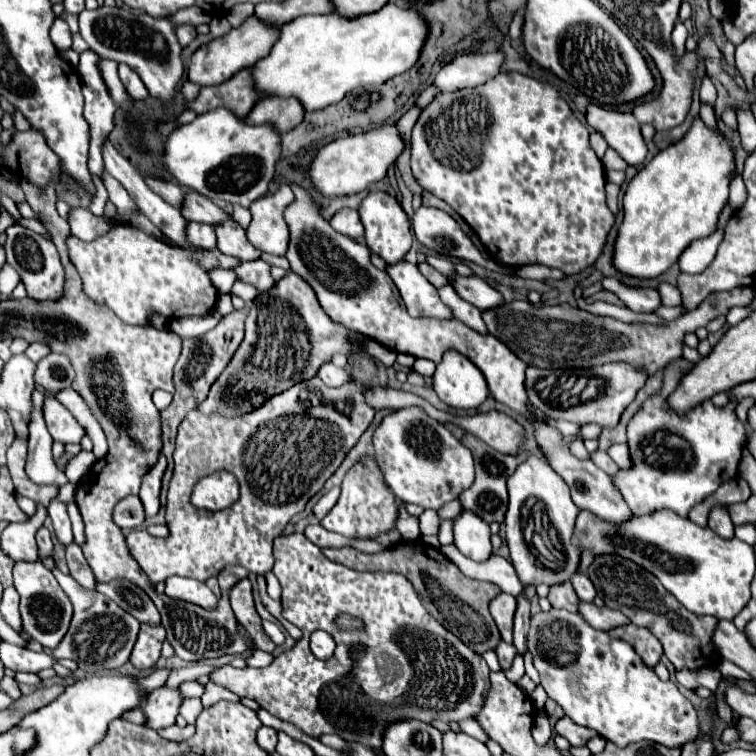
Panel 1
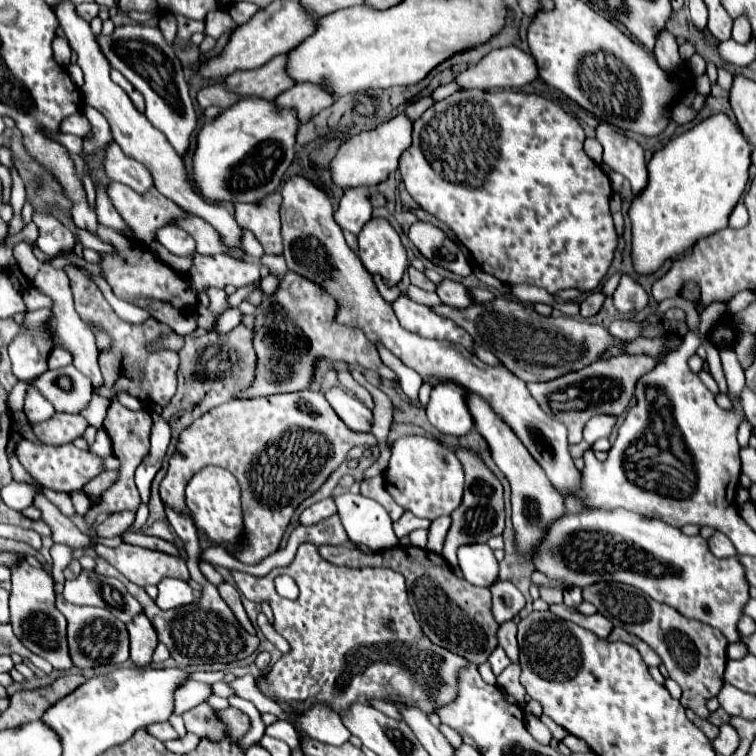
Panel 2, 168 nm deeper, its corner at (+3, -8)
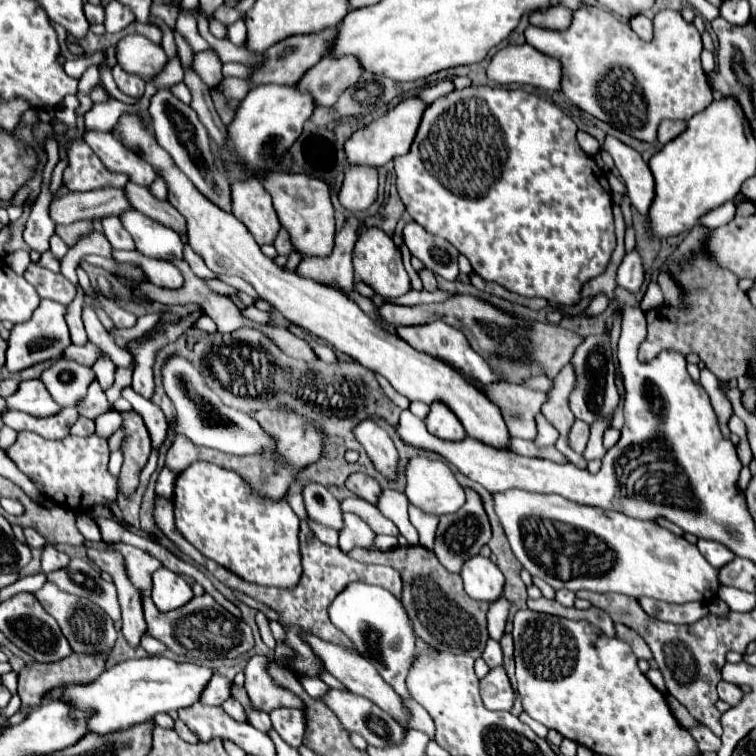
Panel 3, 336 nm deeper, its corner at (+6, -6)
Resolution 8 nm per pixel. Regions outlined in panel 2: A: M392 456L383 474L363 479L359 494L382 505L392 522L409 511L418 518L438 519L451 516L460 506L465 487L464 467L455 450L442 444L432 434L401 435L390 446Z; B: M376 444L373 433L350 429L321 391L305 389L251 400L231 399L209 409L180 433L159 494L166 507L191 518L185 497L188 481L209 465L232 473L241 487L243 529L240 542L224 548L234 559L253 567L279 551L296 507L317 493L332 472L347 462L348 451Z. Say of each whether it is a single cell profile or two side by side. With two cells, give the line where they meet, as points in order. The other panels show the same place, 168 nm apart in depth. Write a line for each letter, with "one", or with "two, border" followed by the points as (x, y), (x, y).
A: two, border (383, 474), (385, 489), (405, 510)
B: one

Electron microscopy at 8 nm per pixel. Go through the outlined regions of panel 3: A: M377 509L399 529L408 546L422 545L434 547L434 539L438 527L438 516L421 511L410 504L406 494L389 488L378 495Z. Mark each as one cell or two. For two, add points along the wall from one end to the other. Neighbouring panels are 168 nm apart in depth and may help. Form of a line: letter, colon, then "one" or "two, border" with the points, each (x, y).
A: two, border (410, 504), (407, 507), (408, 519), (416, 530), (420, 543)

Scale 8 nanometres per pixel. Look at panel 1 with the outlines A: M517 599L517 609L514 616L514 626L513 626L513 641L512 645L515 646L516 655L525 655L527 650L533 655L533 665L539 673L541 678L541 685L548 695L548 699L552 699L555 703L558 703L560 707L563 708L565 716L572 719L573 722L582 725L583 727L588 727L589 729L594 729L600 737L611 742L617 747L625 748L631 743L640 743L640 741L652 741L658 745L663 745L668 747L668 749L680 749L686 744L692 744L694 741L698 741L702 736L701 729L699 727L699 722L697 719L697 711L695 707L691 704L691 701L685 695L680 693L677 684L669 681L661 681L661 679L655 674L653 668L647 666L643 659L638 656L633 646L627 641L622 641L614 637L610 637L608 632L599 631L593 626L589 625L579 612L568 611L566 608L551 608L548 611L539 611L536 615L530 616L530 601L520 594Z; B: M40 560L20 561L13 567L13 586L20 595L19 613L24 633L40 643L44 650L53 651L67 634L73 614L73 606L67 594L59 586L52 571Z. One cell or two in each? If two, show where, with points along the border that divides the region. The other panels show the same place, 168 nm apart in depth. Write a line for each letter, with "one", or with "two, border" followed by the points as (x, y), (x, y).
A: two, border (530, 616), (526, 634), (526, 647), (528, 649)
B: one

